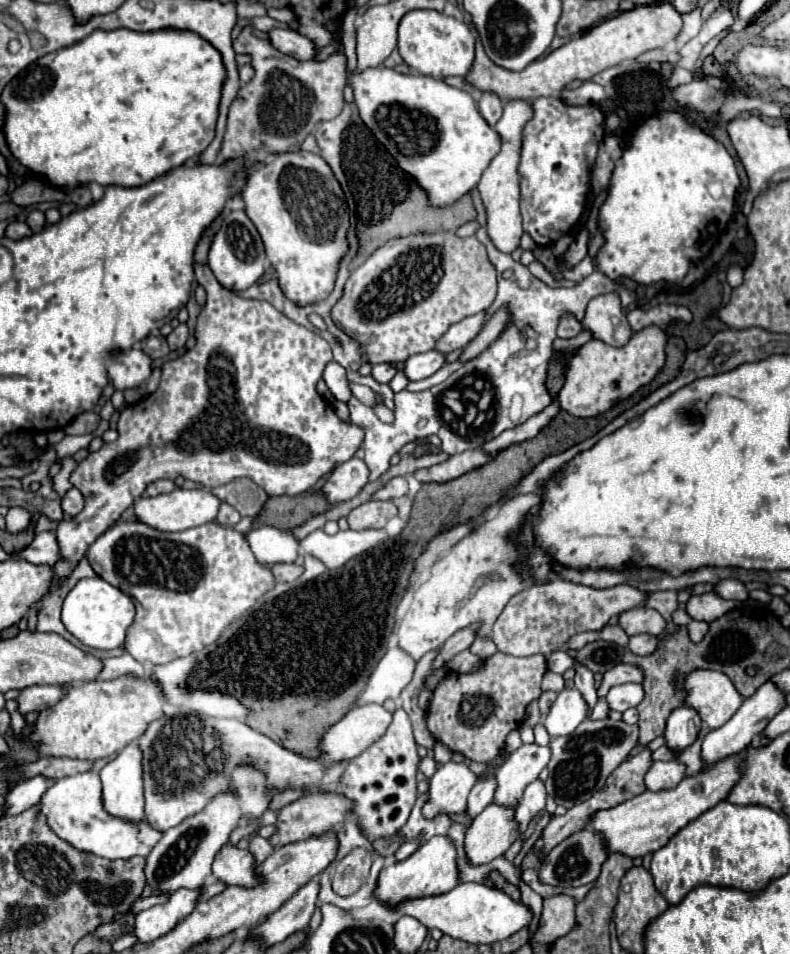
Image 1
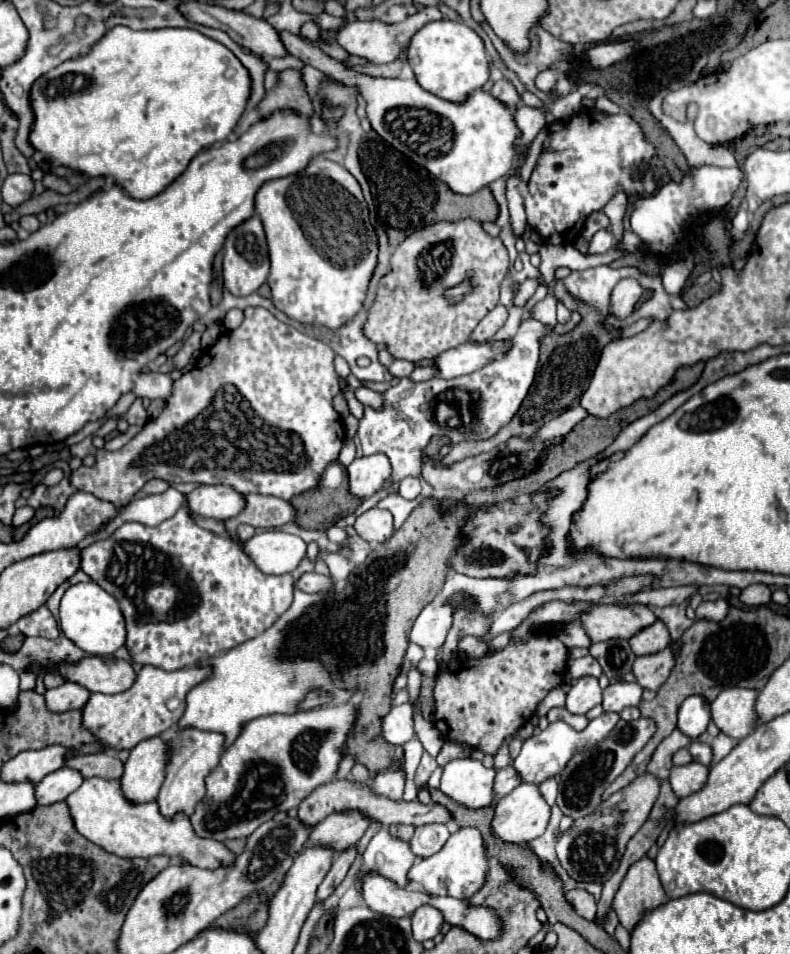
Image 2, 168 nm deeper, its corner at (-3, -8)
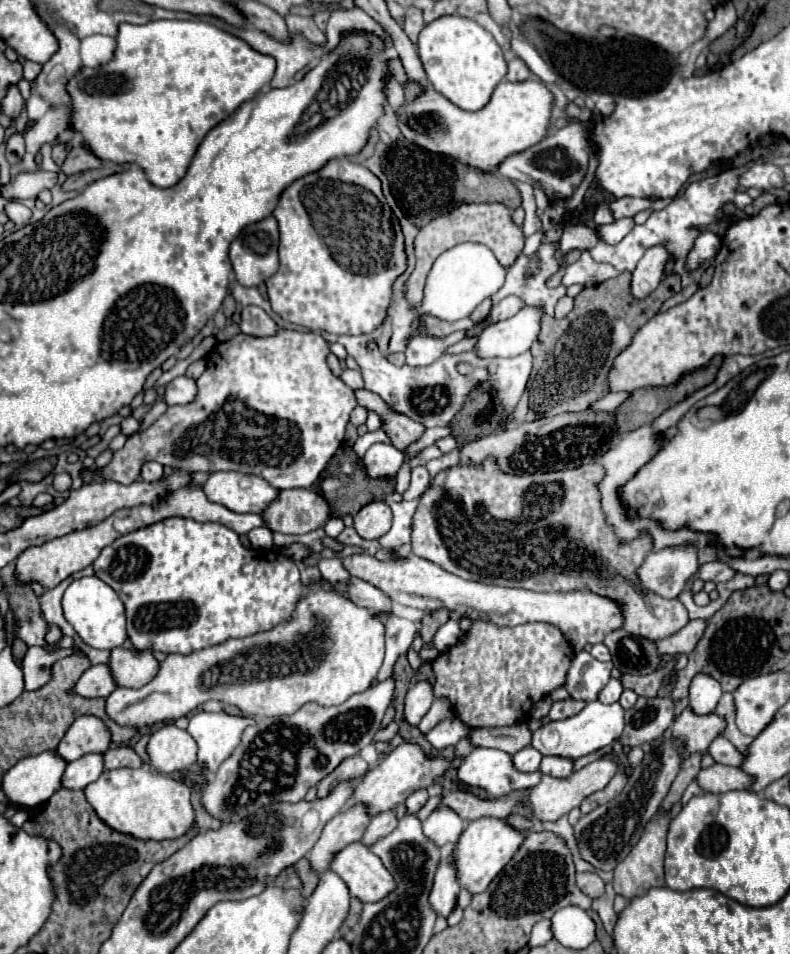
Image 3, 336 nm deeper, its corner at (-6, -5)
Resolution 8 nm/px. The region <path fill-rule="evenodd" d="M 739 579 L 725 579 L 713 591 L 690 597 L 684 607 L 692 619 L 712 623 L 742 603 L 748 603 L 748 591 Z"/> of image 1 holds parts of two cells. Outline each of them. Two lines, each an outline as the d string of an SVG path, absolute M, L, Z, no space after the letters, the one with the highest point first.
M725 579L715 585L714 592L718 593L723 599L748 603L748 591L746 591L745 583L739 579Z
M714 590L702 595L694 595L687 602L684 608L690 617L706 623L712 623L742 604L739 601L723 599Z

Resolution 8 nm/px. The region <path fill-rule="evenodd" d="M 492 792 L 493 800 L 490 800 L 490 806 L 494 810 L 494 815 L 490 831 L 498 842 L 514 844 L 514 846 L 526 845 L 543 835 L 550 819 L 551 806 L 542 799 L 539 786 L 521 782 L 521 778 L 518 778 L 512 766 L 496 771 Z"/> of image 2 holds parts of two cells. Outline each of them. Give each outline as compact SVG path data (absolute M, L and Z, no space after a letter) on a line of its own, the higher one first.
M513 766L500 769L499 771L497 770L492 786L493 800L490 800L491 809L495 810L500 799L504 799L505 796L509 795L520 783L521 778L518 778Z
M521 782L509 795L500 799L494 810L490 831L498 842L514 844L514 846L526 845L536 837L543 835L550 819L550 808L551 806L542 799L539 786Z

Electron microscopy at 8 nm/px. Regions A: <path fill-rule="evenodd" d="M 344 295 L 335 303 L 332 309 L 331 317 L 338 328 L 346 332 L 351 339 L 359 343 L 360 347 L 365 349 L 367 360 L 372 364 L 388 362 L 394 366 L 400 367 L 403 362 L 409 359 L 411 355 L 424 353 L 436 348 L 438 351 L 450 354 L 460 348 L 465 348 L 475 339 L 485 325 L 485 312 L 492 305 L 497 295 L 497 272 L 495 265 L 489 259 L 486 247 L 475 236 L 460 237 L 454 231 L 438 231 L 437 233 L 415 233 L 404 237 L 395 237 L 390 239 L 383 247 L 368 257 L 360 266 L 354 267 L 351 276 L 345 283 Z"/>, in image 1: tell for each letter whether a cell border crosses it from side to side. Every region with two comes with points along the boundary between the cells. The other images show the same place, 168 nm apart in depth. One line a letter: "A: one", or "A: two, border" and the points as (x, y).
A: two, border (484, 311), (476, 312), (454, 322), (437, 339), (435, 347)

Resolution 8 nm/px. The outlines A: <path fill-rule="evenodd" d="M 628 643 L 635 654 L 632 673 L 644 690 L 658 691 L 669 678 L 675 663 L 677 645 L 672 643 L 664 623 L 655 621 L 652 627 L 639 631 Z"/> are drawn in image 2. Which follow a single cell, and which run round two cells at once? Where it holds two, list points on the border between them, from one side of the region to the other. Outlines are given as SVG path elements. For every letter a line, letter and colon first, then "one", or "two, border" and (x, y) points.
A: two, border (671, 643), (654, 654), (644, 654), (636, 657)

